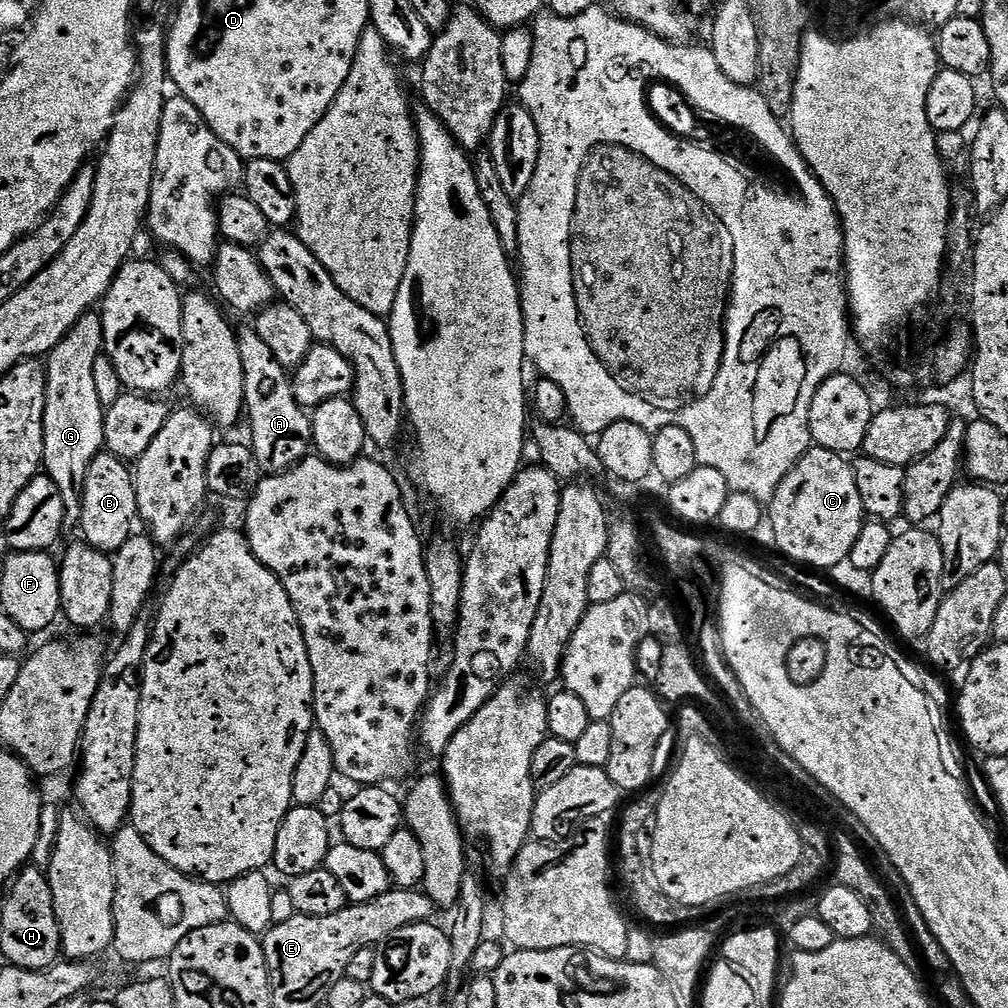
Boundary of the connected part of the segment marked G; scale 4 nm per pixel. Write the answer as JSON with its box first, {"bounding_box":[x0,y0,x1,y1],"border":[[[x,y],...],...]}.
{"bounding_box":[43,312,104,525],"border":[[[96,312],[84,313],[76,326],[46,357],[46,410],[43,411],[43,471],[58,486],[64,503],[64,522],[79,525],[80,495],[88,464],[104,445],[104,413],[94,381],[94,362],[104,341],[103,319]]]}

